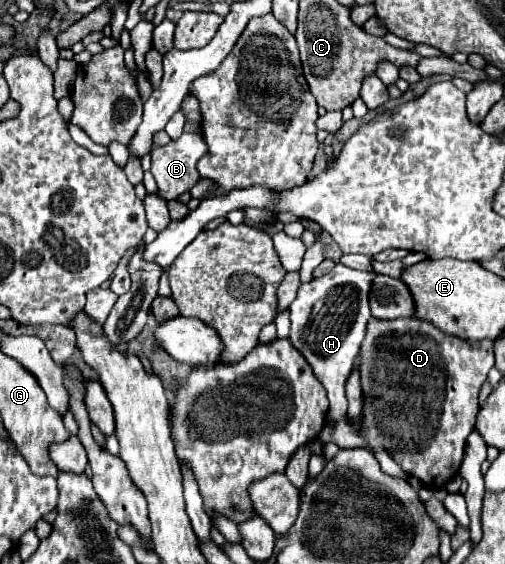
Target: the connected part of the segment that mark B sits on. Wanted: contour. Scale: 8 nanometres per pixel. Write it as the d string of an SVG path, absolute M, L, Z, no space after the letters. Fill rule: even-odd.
M189 93L183 103L181 103L181 113L185 115L185 129L183 129L183 135L175 141L169 141L165 147L155 147L151 151L151 173L157 181L157 187L159 187L159 193L165 197L165 199L177 199L181 193L185 191L191 191L191 187L197 183L199 179L199 173L197 173L197 163L201 157L209 155L209 149L207 149L207 143L203 139L203 119L201 119L201 105L199 105L199 99Z

